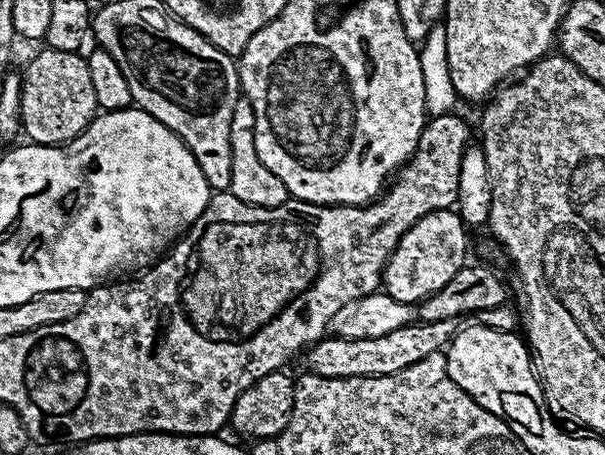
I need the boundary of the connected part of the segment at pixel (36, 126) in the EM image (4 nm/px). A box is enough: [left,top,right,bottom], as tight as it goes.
[20,48,99,146]

